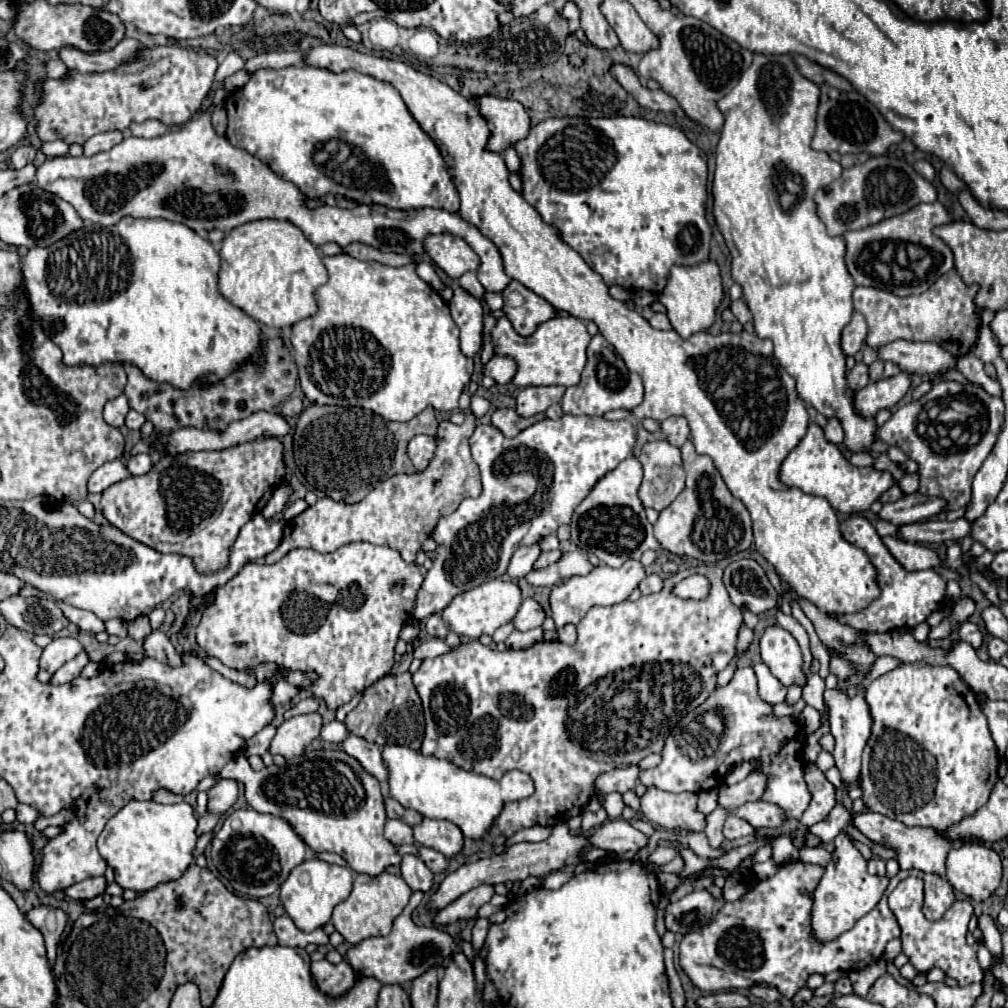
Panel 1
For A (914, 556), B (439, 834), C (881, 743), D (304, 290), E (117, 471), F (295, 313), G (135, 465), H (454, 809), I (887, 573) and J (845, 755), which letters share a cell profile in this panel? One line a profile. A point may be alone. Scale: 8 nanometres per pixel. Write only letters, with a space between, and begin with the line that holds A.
A
B
C
D F
E
G
H
I
J

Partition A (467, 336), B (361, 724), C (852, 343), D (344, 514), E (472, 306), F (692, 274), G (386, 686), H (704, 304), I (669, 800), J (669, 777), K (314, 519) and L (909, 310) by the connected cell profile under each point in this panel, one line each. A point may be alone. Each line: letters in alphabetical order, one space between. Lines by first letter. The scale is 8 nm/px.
A E
B G
C
D K
F H
I
J
L

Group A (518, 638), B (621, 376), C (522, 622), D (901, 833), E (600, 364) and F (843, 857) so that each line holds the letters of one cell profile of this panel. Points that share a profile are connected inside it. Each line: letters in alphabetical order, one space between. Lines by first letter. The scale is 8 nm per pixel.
A
B E
C
D
F

